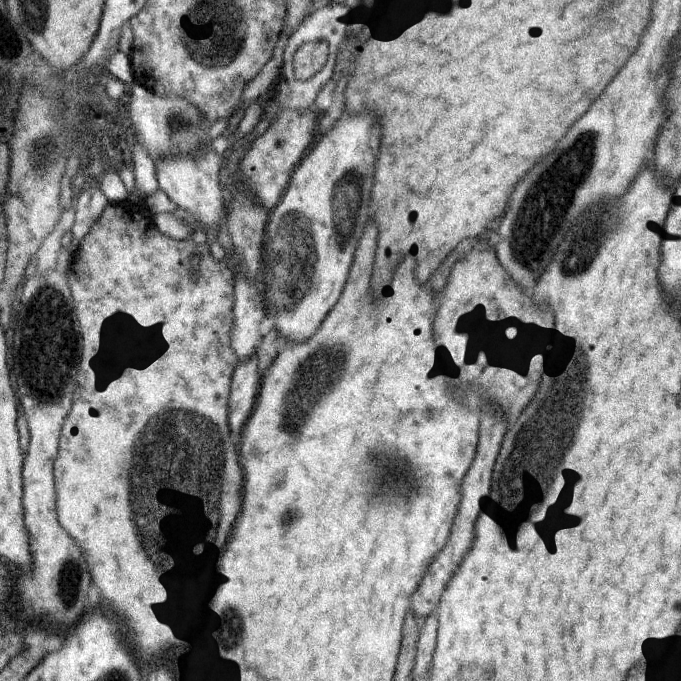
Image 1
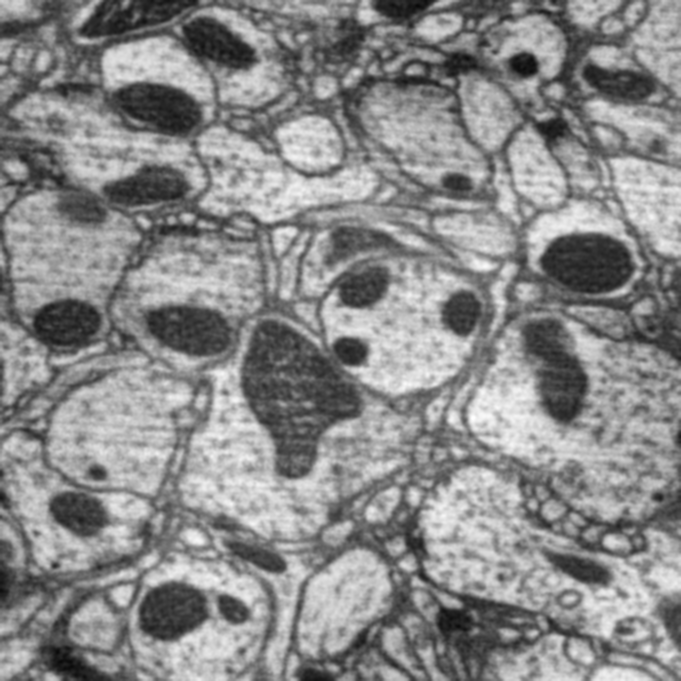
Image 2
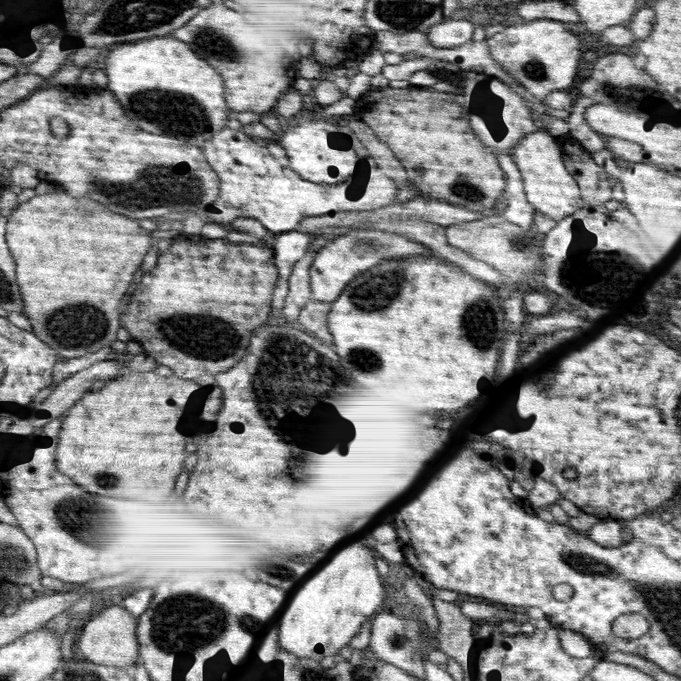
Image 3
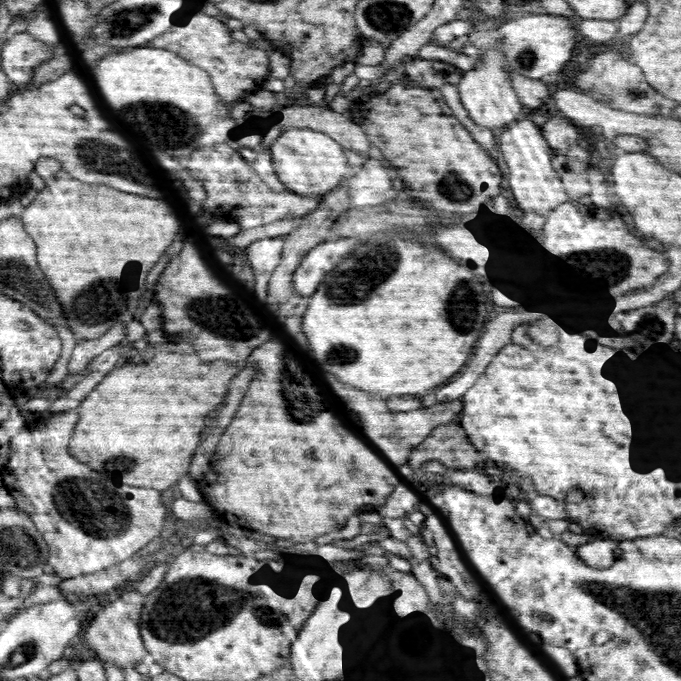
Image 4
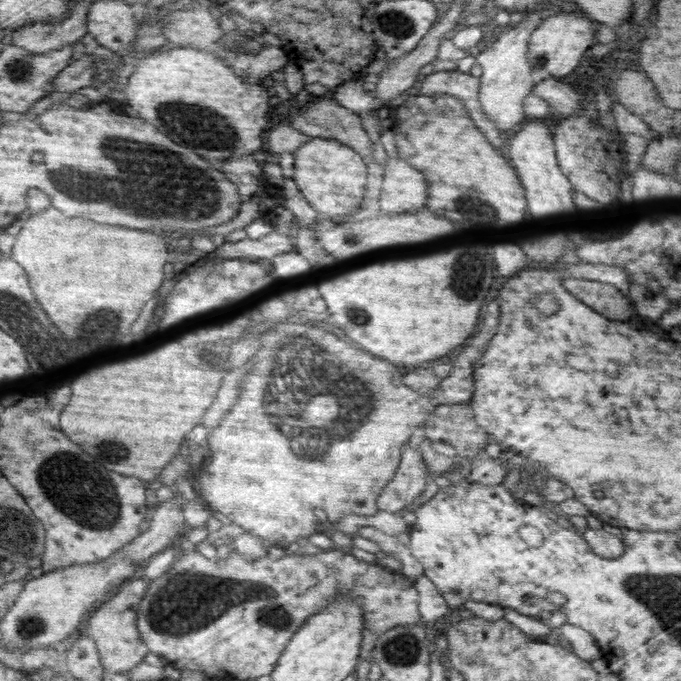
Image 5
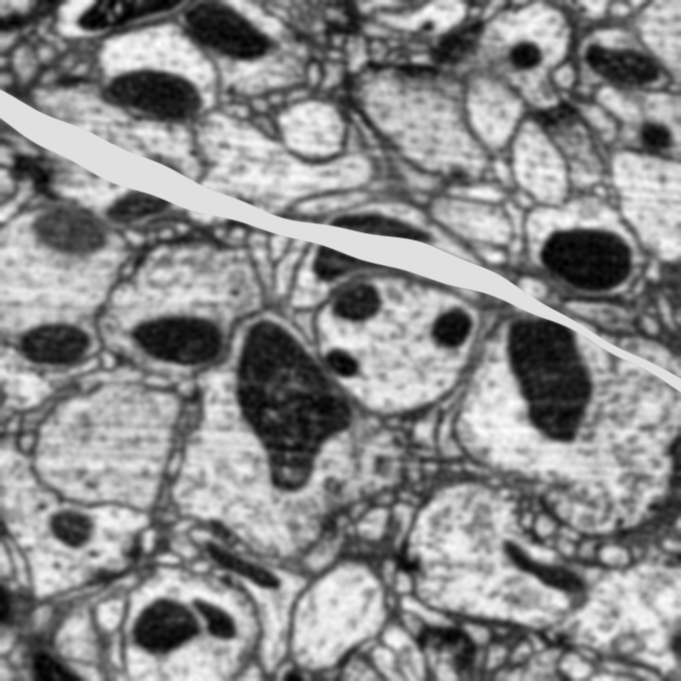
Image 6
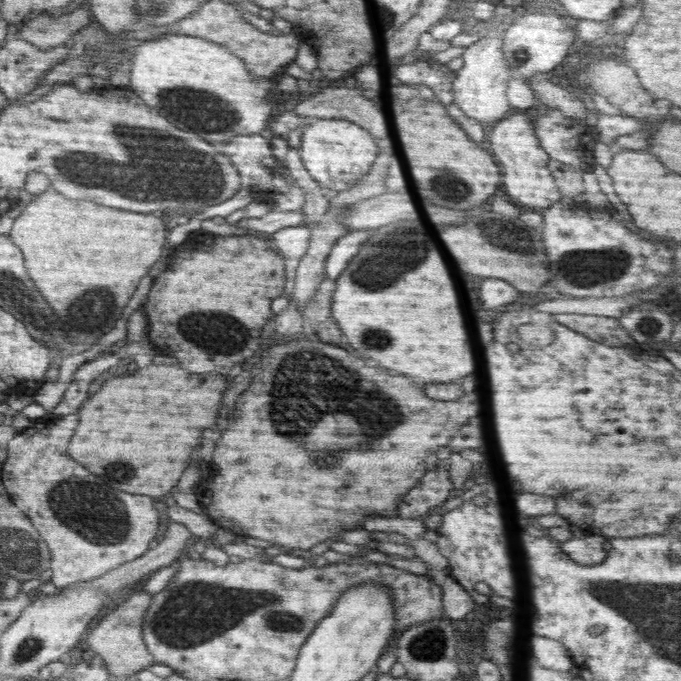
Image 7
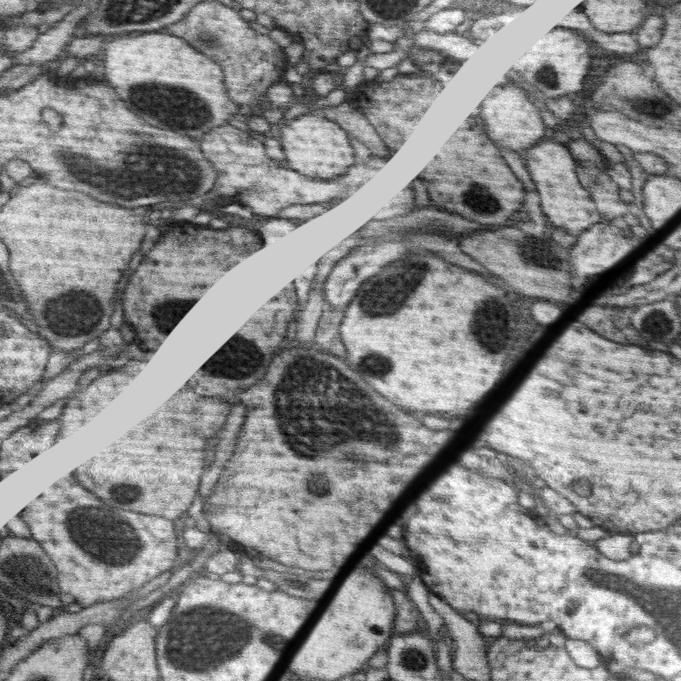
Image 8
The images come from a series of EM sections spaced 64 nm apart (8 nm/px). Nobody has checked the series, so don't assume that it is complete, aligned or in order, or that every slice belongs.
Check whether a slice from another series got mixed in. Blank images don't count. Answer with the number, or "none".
1

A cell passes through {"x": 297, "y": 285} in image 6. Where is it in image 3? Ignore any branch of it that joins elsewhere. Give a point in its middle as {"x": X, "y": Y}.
{"x": 353, "y": 251}

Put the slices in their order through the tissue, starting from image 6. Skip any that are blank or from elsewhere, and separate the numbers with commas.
6, 2, 3, 8, 4, 7, 5

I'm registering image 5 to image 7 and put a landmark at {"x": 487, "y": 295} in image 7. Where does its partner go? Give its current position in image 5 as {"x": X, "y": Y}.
{"x": 499, "y": 260}

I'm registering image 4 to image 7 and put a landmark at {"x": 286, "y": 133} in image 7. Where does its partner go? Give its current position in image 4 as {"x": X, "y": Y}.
{"x": 258, "y": 146}

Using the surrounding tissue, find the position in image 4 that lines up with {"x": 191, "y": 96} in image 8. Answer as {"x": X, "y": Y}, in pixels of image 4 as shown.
{"x": 175, "y": 111}

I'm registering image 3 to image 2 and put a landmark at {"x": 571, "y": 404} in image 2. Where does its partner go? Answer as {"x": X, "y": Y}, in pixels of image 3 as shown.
{"x": 553, "y": 385}

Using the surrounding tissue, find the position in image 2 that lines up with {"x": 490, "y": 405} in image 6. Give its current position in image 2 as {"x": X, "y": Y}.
{"x": 495, "y": 393}

